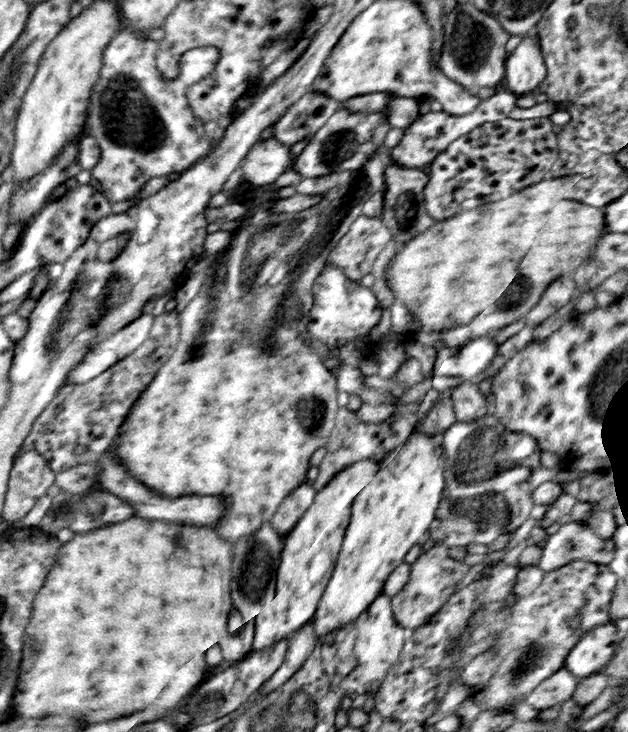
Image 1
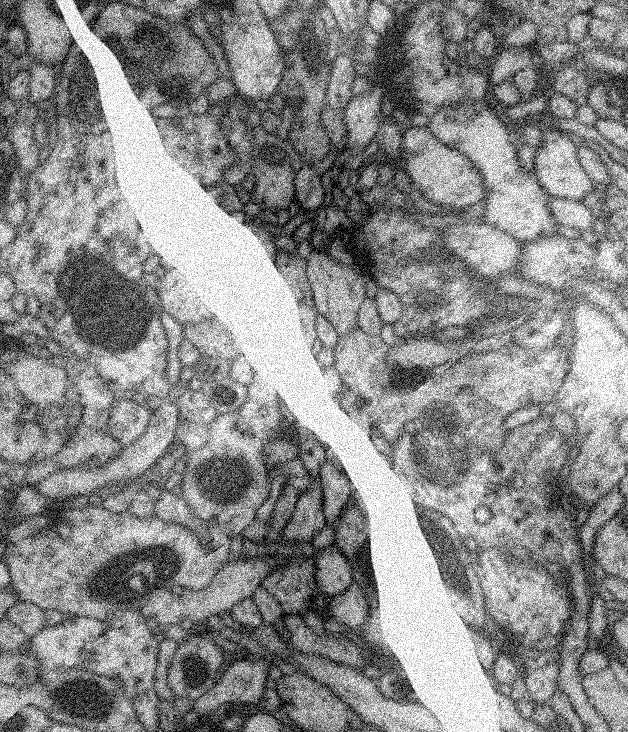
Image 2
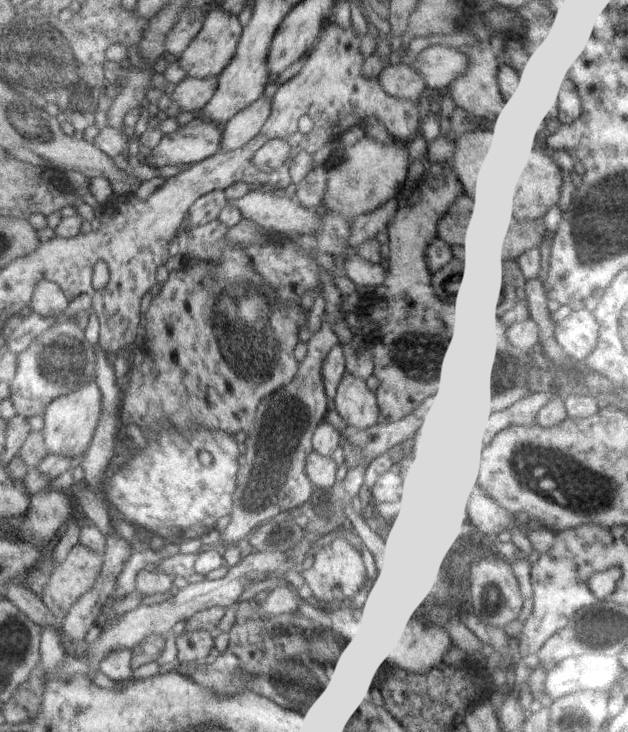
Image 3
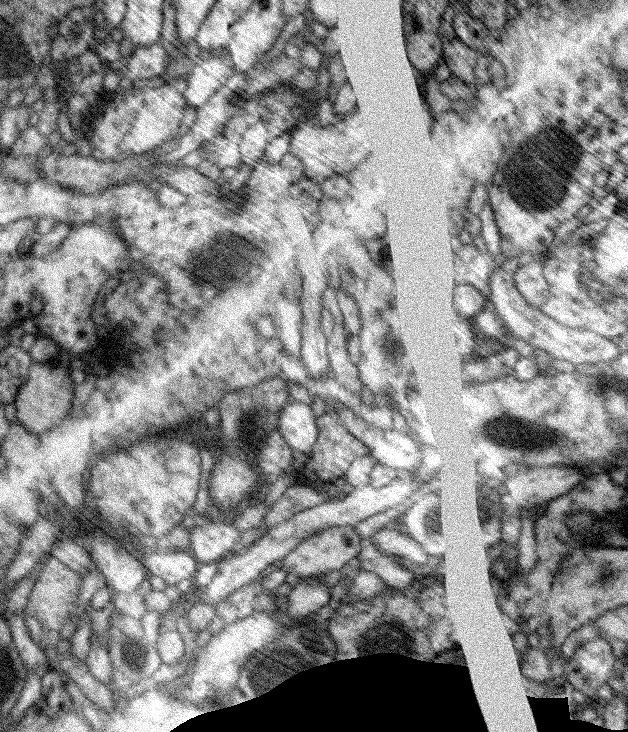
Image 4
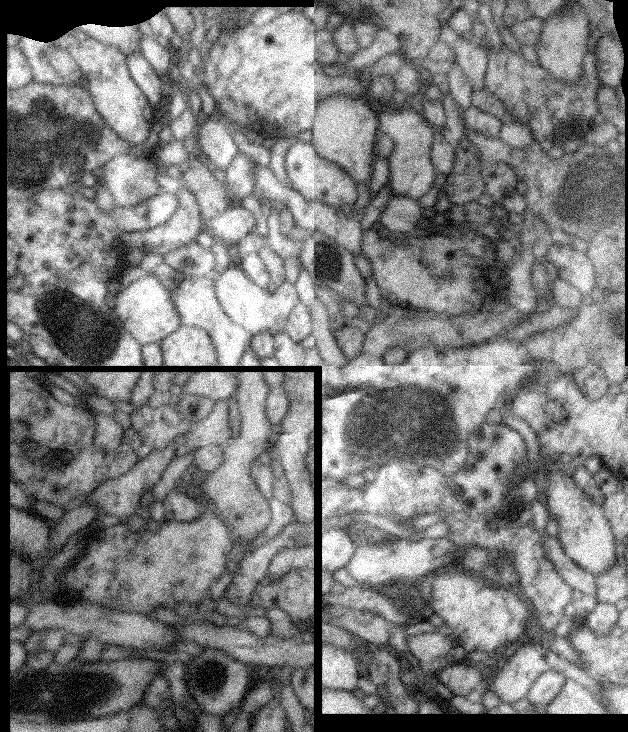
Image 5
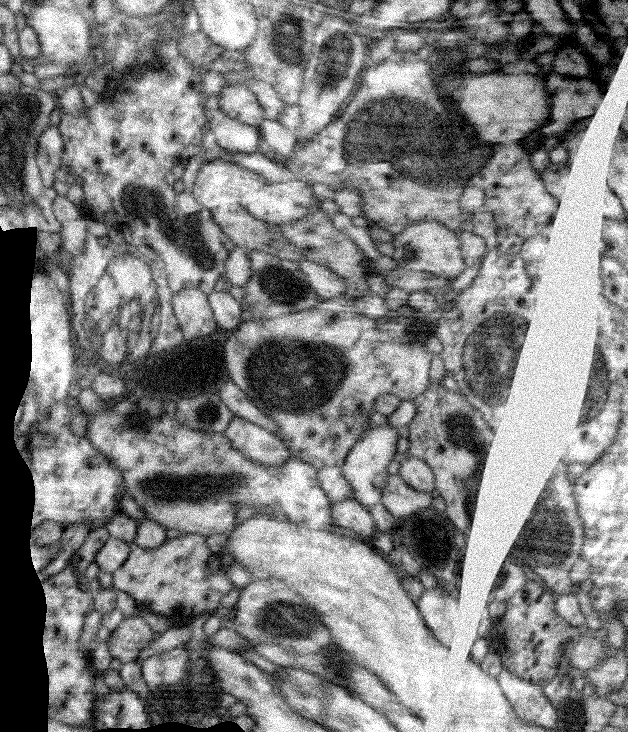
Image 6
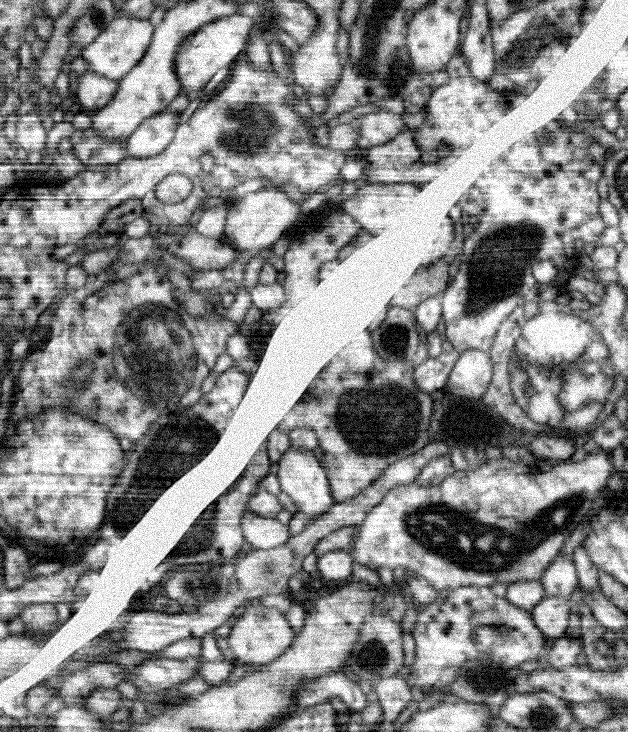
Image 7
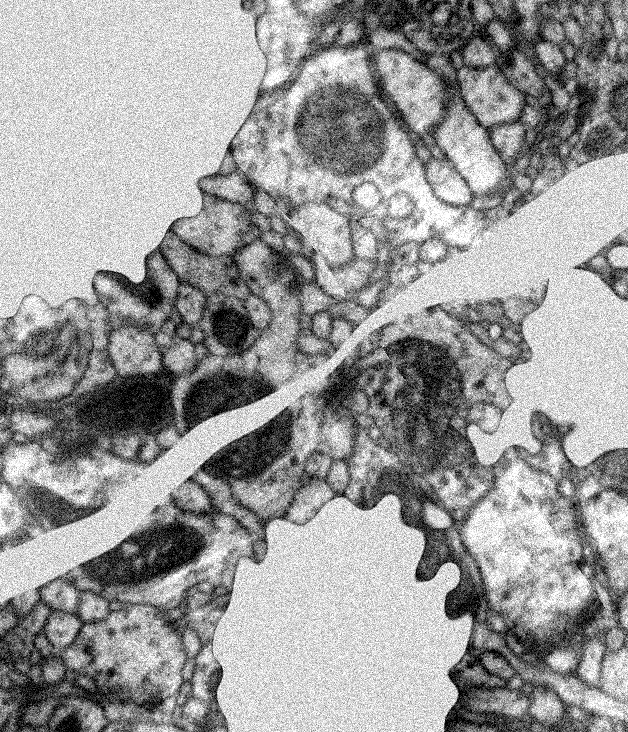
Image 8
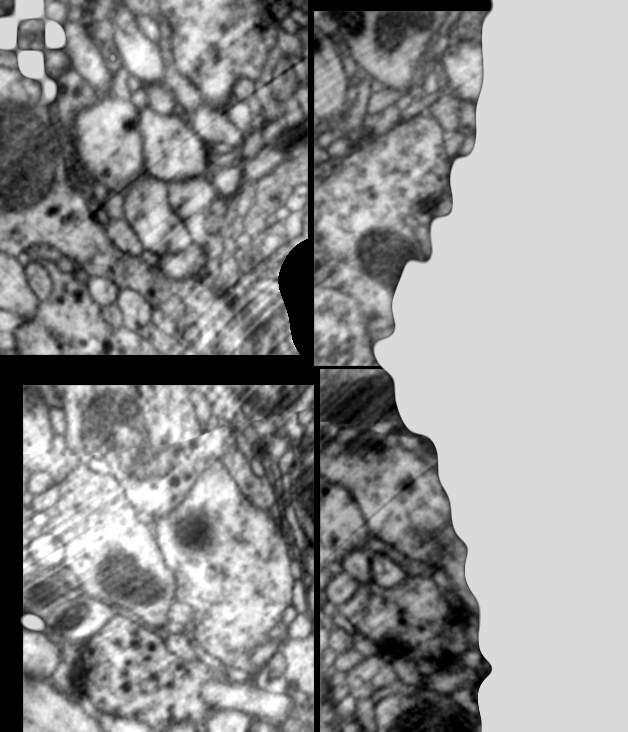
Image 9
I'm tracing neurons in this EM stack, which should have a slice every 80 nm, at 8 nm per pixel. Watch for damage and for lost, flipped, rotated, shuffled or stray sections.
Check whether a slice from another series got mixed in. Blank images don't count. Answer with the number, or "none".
1

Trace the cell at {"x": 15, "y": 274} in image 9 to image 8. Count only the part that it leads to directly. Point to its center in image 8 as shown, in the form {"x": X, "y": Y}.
{"x": 321, "y": 235}

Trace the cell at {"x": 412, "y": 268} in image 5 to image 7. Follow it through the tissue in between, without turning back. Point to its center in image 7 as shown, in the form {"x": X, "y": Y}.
{"x": 92, "y": 151}

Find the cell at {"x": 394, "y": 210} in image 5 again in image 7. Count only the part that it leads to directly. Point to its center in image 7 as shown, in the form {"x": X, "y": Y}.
{"x": 92, "y": 92}

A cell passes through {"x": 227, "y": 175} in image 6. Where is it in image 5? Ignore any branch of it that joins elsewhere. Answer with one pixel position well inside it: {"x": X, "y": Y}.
{"x": 146, "y": 308}

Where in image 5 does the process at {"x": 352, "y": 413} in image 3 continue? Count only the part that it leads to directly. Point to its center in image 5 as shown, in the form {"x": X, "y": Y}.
{"x": 251, "y": 392}

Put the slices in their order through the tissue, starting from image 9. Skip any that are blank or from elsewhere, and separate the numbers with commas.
9, 6, 8, 7, 3, 2, 4, 5

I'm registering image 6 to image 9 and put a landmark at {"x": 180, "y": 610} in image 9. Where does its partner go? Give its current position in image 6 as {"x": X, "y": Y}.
{"x": 582, "y": 566}

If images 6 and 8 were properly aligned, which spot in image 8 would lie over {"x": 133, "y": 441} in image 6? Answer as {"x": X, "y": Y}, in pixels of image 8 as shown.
{"x": 55, "y": 476}

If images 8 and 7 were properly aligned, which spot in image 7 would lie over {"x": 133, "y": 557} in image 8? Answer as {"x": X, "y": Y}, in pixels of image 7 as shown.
{"x": 479, "y": 543}

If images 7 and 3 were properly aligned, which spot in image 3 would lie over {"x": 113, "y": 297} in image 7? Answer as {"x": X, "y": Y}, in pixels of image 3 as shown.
{"x": 202, "y": 264}

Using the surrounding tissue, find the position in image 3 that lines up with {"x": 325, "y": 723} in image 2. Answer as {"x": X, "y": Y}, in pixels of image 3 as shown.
{"x": 329, "y": 581}

